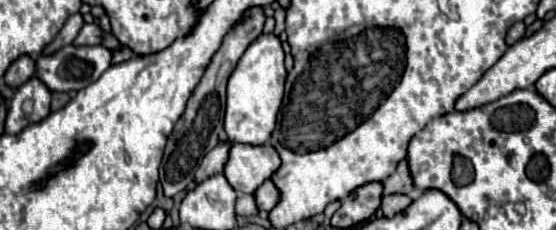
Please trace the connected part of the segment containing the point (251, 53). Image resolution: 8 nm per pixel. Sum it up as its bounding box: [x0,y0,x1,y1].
[224,34,286,146]

